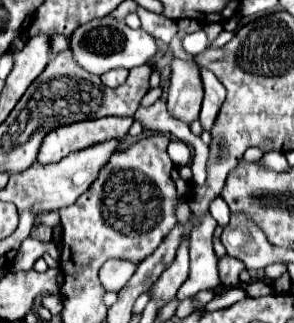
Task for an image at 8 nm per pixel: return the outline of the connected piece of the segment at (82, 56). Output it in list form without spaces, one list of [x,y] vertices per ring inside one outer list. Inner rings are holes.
[[[102,17],[78,27],[78,31],[72,33],[72,51],[80,67],[84,67],[94,75],[102,75],[112,67],[132,69],[148,63],[156,55],[158,43],[156,43],[156,37],[146,33],[144,29],[130,29],[124,21]]]

